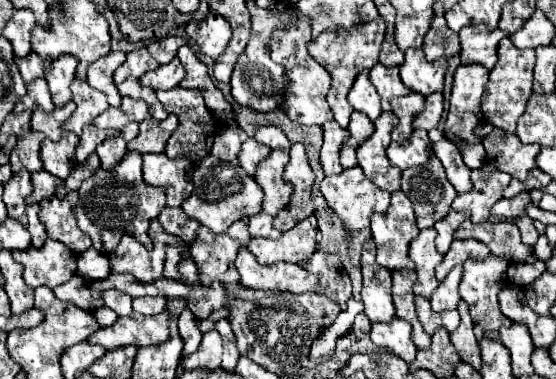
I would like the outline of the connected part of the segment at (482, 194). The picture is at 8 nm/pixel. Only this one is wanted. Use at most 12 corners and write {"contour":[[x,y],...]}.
{"contour":[[490,163],[472,171],[468,193],[456,197],[472,223],[488,221],[512,177]]}

